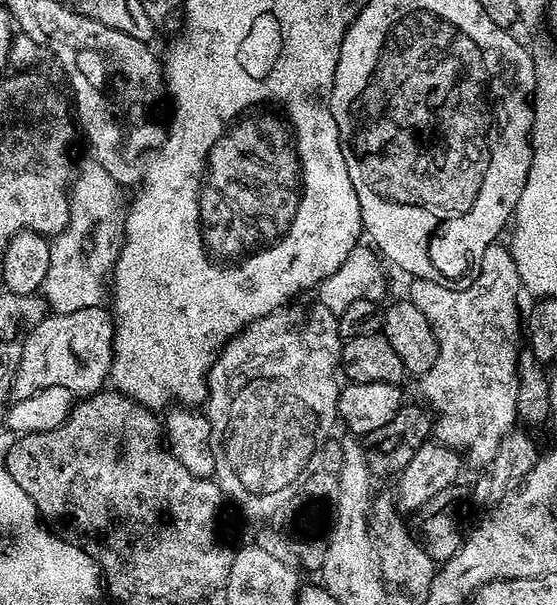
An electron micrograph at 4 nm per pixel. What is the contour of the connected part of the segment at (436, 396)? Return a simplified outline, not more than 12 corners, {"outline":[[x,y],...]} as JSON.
{"outline":[[508,245],[470,286],[413,278],[432,437],[485,468],[518,421],[523,287]]}

